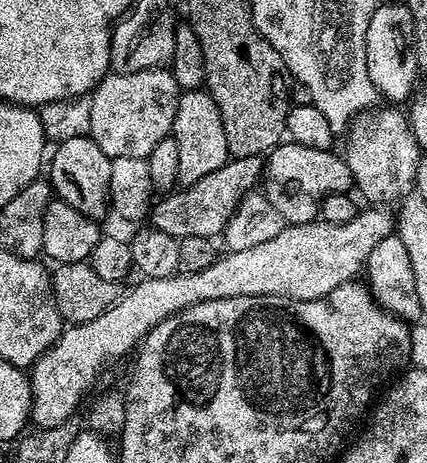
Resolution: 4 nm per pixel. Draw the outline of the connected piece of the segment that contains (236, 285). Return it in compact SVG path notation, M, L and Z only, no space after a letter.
M365 209L355 216L355 220L347 220L347 224L342 226L320 220L298 226L282 225L279 236L271 236L271 240L255 244L255 248L222 253L210 266L203 268L203 272L177 272L167 278L142 277L141 282L135 283L130 290L126 289L117 303L95 316L95 320L62 329L52 348L38 356L29 374L29 387L33 390L32 425L45 430L66 423L81 397L100 376L105 362L121 357L129 349L132 351L159 323L191 304L231 296L315 300L327 297L344 282L354 281L371 256L371 248L395 230L392 209Z

